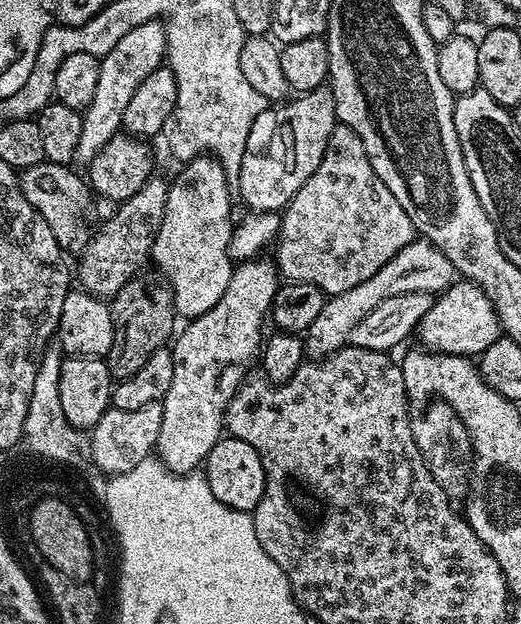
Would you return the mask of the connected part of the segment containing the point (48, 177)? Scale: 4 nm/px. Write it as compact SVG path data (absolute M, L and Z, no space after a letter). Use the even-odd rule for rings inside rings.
M43 163L30 166L19 173L20 189L25 198L34 206L42 218L46 218L46 226L50 226L50 234L60 243L60 247L68 254L79 254L86 247L88 232L88 207L94 201L93 193L86 183L85 177L80 176L66 164Z

